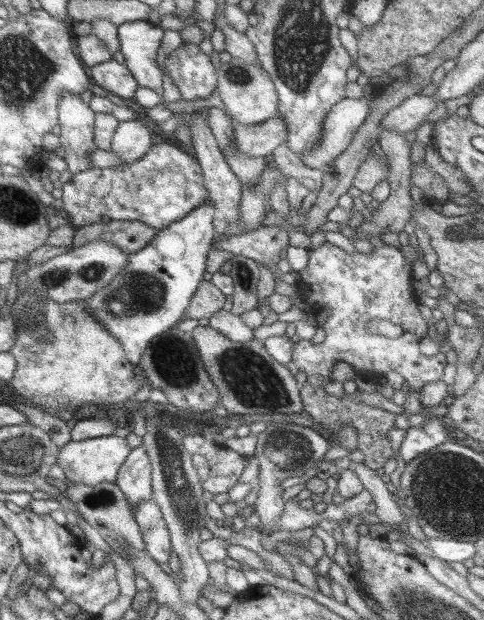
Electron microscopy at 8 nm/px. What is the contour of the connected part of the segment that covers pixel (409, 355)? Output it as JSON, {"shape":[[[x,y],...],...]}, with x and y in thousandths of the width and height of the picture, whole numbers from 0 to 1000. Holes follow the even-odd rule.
{"shape":[[[671,389],[671,394],[653,403],[640,402],[634,431],[618,439],[616,474],[620,481],[634,484],[645,495],[643,503],[678,502],[680,508],[671,519],[657,527],[669,529],[674,544],[657,555],[640,548],[618,548],[603,556],[603,584],[612,587],[618,598],[628,598],[632,610],[638,606],[661,606],[661,610],[684,611],[686,597],[698,584],[723,587],[738,603],[750,603],[773,615],[802,605],[806,598],[831,606],[831,611],[855,631],[860,640],[872,624],[888,616],[901,616],[915,606],[917,592],[924,589],[921,573],[905,566],[901,571],[882,573],[868,563],[868,550],[874,542],[890,535],[884,518],[868,505],[868,487],[851,463],[851,427],[860,411],[853,405],[793,395],[773,398],[760,408],[715,408],[702,398]],[[767,516],[800,516],[810,523],[831,527],[835,539],[818,545],[798,545],[789,540],[773,542],[758,534],[758,523]]]}

